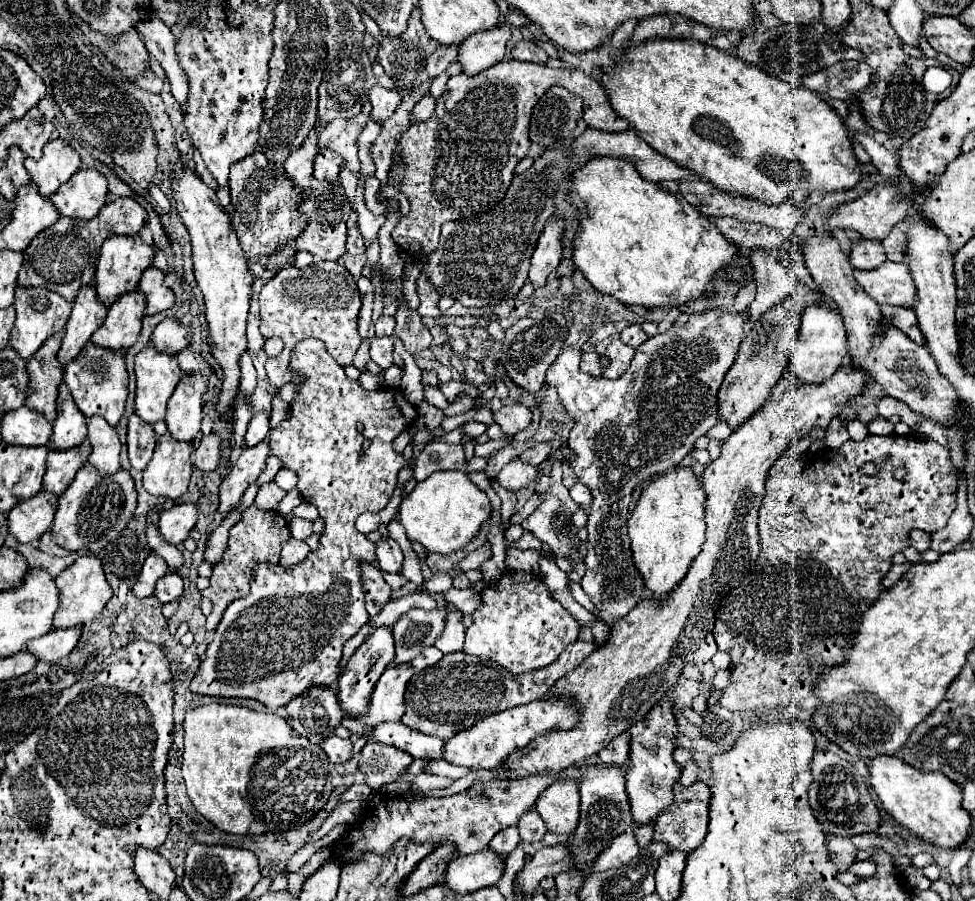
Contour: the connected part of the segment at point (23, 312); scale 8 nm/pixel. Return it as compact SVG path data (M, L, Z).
M17 287L15 289L15 303L17 319L11 331L11 341L9 345L17 349L17 353L23 359L29 359L43 341L47 341L51 335L61 333L67 325L69 313L71 313L71 303L67 303L61 295L45 289L45 287Z

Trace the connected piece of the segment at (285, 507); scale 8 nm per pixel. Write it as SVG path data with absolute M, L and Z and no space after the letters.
M293 489L293 491L289 491L289 493L279 501L277 513L281 513L287 521L291 521L291 519L293 519L293 509L295 509L301 501L303 501L303 499L301 499L301 493L299 493L297 489Z

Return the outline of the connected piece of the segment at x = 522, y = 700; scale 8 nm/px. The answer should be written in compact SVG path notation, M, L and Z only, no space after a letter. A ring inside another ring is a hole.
M575 641L569 647L565 647L563 653L551 665L527 673L519 673L519 675L513 675L511 671L493 665L491 661L487 663L485 657L477 657L477 655L473 657L463 651L443 655L441 661L437 661L429 669L415 673L409 679L405 691L407 711L401 721L411 729L423 731L427 735L435 735L445 741L453 737L457 729L469 729L469 725L475 725L479 719L485 719L489 713L511 709L547 697L551 687L563 675L573 671L591 651L593 651L593 643Z

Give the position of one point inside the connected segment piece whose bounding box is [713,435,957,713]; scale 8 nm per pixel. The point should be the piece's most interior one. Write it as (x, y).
(830, 536)

